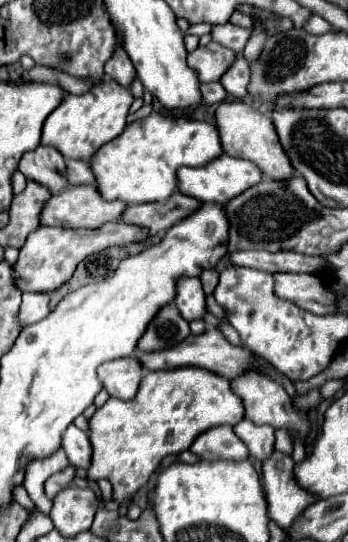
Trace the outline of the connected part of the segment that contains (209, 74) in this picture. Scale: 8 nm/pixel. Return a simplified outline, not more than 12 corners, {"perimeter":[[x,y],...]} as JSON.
{"perimeter":[[215,41],[189,53],[201,83],[219,81],[235,53]]}

